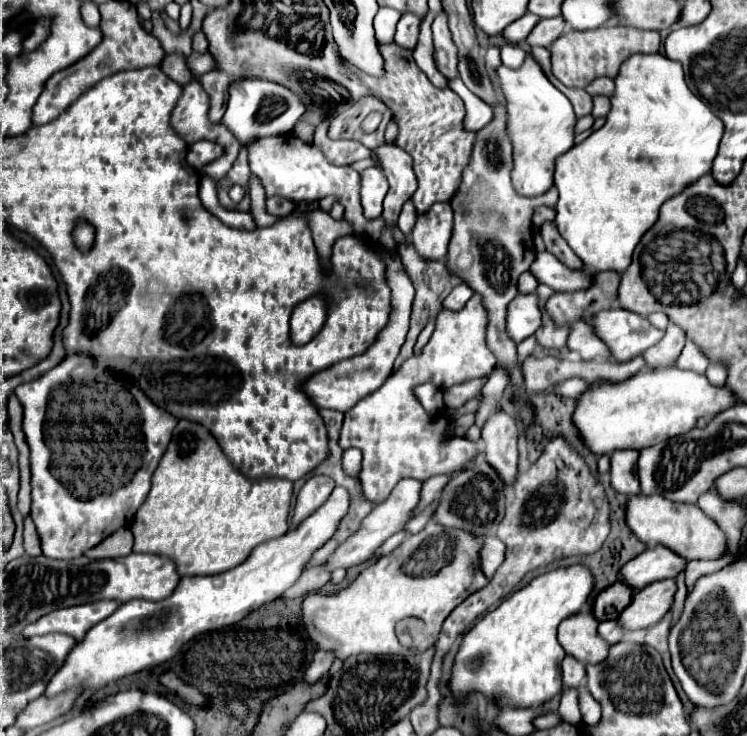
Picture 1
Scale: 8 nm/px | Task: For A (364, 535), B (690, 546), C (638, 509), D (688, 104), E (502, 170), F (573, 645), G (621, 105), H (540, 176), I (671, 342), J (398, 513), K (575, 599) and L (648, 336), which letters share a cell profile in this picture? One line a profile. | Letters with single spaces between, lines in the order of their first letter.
A J
B C
D G
E
F
H
I
K
L

